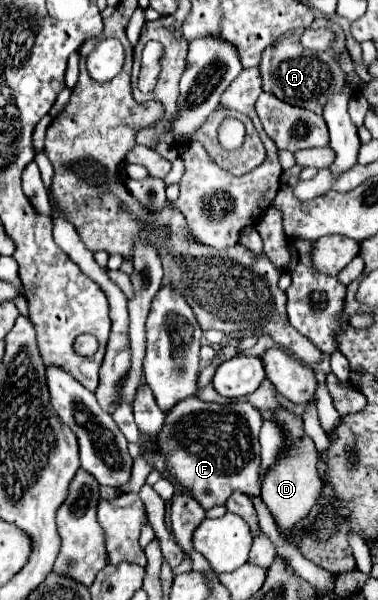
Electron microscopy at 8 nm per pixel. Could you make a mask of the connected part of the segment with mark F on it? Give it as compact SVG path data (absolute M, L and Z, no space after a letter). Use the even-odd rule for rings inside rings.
M188 396L166 414L166 424L160 432L160 450L168 454L168 466L172 466L176 482L184 482L192 497L208 510L224 504L234 490L246 492L248 496L260 494L260 426L262 416L250 402L216 404Z

